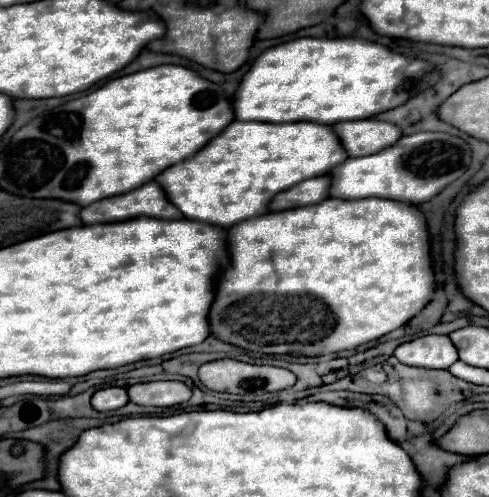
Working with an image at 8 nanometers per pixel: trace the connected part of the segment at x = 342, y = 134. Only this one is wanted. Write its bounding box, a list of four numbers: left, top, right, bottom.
[332,120,400,156]

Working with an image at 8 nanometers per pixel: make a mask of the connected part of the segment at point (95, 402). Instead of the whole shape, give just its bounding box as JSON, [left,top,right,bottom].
[92,388,128,412]

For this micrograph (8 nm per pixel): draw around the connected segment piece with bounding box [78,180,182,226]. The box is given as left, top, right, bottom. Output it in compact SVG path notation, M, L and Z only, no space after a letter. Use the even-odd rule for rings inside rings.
M152 180L132 192L104 198L80 210L80 220L88 224L106 224L106 222L122 222L138 216L150 218L164 218L164 220L178 220L182 212L174 208L164 196L164 190Z

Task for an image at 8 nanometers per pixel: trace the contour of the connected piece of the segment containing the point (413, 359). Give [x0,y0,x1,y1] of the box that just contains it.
[394,334,458,368]

